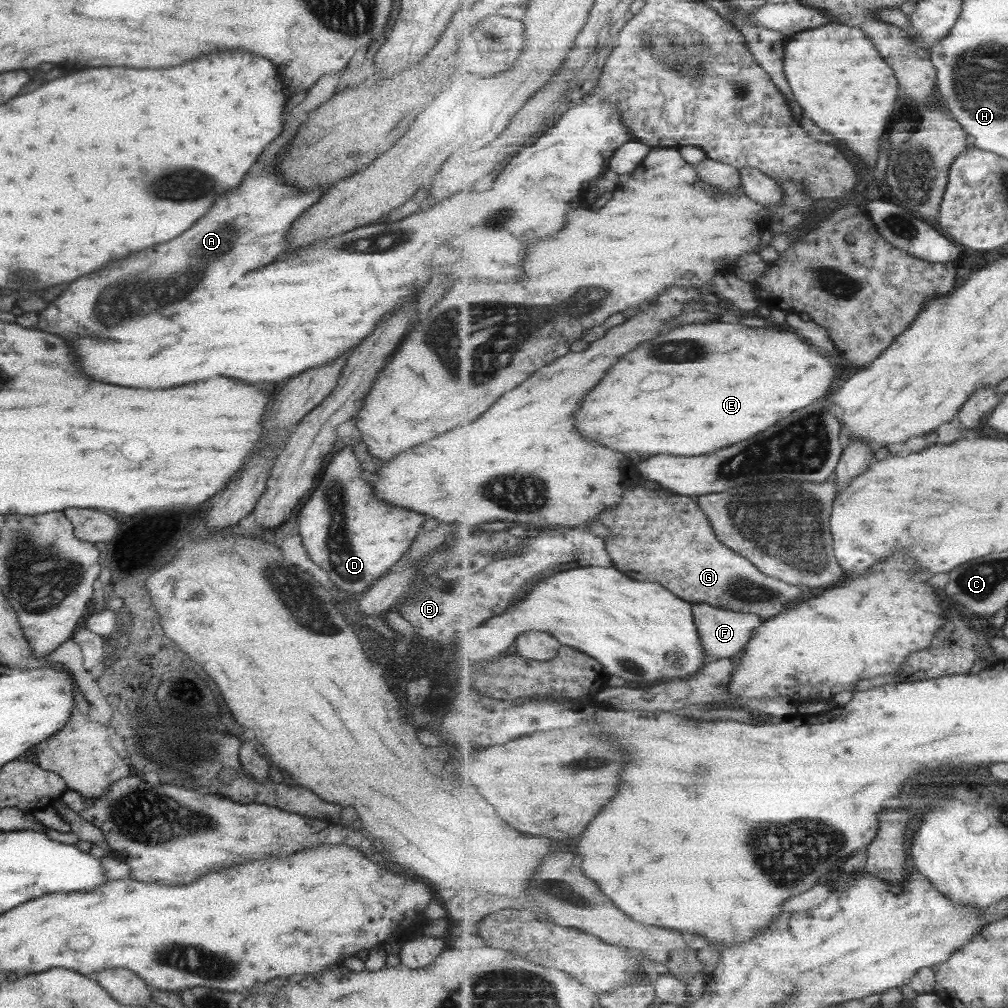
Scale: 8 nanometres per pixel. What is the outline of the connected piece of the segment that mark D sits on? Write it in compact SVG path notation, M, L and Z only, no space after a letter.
M351 446L343 447L331 458L325 466L317 488L301 506L296 516L298 535L301 545L305 546L307 556L315 566L327 573L330 582L343 592L361 592L369 588L381 575L387 573L400 556L411 546L411 542L421 532L423 516L411 510L403 510L391 504L381 502L371 490L369 482L361 478L363 469L354 455Z

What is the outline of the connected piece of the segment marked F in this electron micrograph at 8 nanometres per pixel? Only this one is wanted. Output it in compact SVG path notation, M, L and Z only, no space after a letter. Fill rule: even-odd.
M707 602L694 603L694 621L698 625L699 634L702 635L702 645L706 655L714 660L739 657L753 638L754 630L759 628L765 620L763 616L757 614L713 607Z

